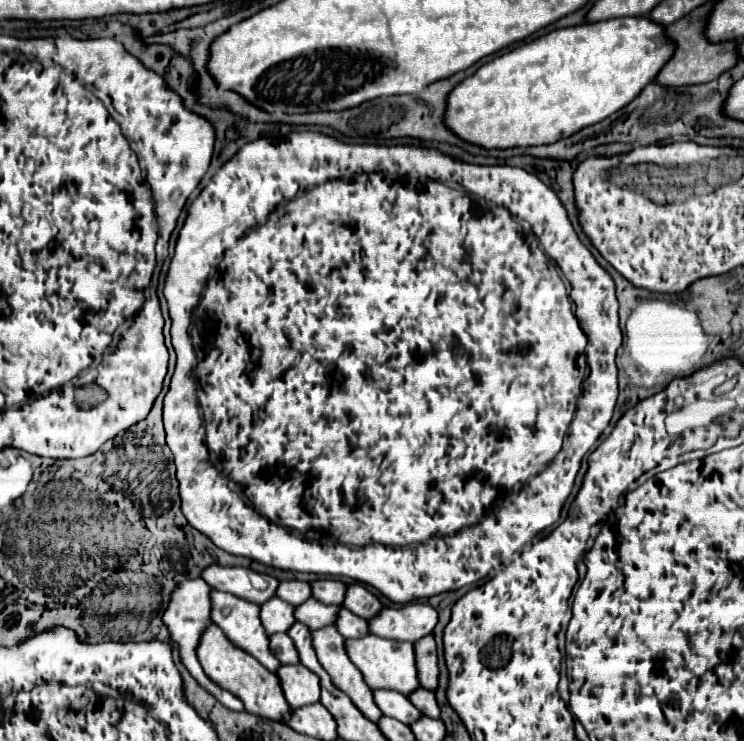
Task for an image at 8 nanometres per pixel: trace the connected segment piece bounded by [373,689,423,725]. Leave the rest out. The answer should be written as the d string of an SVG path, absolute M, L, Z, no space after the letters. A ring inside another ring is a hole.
M379 689L379 691L373 691L373 695L375 695L377 707L379 707L385 715L403 721L405 725L411 725L413 721L417 721L417 719L423 715L405 695L397 693L397 691Z

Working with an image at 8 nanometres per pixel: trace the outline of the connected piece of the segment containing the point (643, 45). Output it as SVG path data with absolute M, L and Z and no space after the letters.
M647 15L617 17L555 29L523 47L495 57L475 75L461 81L457 89L449 93L445 123L461 139L487 149L553 143L583 127L595 125L617 109L629 105L629 101L633 101L633 97L637 97L637 93L657 77L661 65L665 65L669 57L673 57L673 41L665 37L665 25L649 21Z

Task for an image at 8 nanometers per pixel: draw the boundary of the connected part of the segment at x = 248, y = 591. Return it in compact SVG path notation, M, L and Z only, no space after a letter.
M211 565L203 571L203 579L213 589L227 591L227 593L233 593L235 597L245 599L245 601L253 601L257 605L263 605L265 601L269 601L275 595L279 581L275 577L265 577L269 581L269 587L265 591L257 591L249 581L249 573L251 573L251 569L245 569L245 567Z

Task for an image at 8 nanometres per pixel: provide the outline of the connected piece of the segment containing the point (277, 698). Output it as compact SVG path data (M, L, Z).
M211 625L203 633L199 647L197 647L197 657L199 657L205 673L217 685L225 687L227 691L231 691L235 697L239 697L243 701L247 713L265 717L269 721L285 721L287 717L291 717L291 707L283 697L283 689L281 689L281 683L277 681L277 675L271 673L269 669L265 669L255 657L251 657L243 649L235 647L217 625Z

